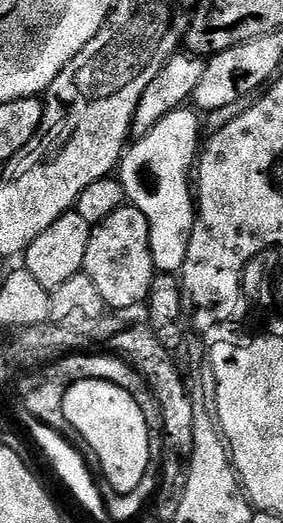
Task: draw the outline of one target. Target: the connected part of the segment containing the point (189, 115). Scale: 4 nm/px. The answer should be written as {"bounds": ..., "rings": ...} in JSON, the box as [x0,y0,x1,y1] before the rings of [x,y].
{"bounds":[118,107,202,274],"rings":[[[181,107],[166,114],[145,137],[125,152],[118,166],[118,179],[124,188],[125,198],[138,207],[138,211],[146,215],[146,223],[150,223],[152,258],[157,270],[162,273],[179,274],[183,270],[186,247],[196,222],[190,174],[197,164],[198,150],[202,145],[199,116],[201,114],[192,107]]]}

